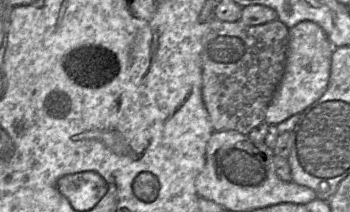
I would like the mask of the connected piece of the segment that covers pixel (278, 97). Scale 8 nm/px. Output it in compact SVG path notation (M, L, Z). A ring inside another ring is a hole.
M301 21L289 29L285 69L265 113L267 124L277 125L295 114L301 114L325 93L333 50L324 30L312 21Z

